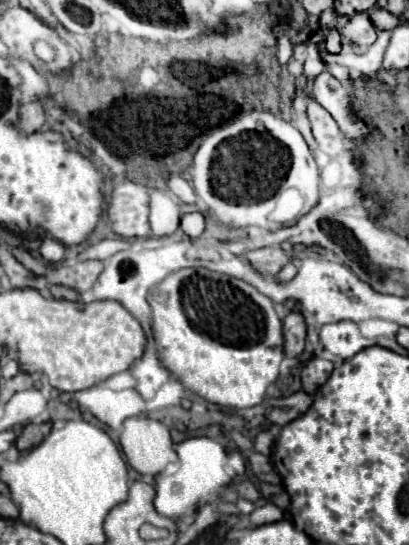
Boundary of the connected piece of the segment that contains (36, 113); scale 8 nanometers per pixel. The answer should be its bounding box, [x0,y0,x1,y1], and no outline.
[20,104,46,134]

